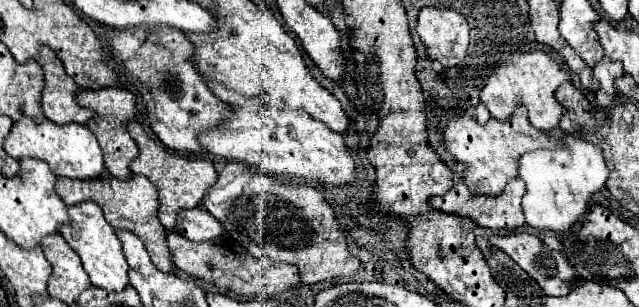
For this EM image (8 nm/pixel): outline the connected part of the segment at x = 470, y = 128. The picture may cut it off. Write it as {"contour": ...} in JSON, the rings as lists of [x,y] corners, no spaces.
{"contour":[[[518,108],[506,120],[490,118],[484,124],[468,114],[448,120],[442,128],[442,146],[450,152],[456,164],[466,166],[466,170],[462,172],[462,180],[472,192],[496,196],[504,190],[506,182],[518,176],[518,158],[522,154],[538,148],[554,148],[554,142],[546,134],[542,134],[542,130],[530,126],[526,108]]]}

